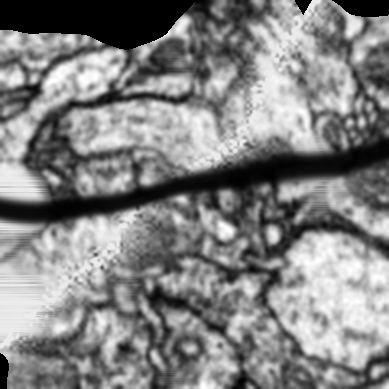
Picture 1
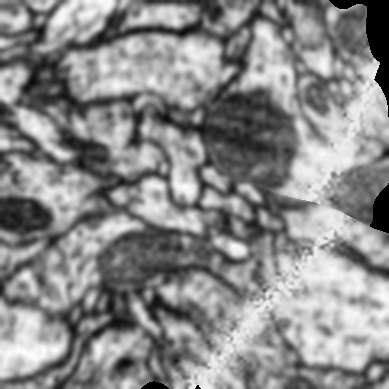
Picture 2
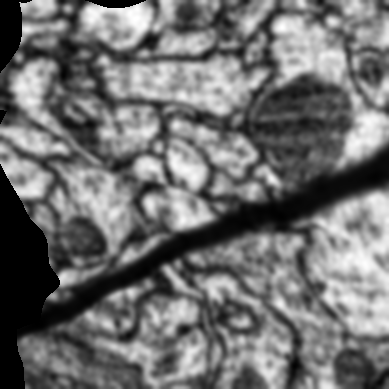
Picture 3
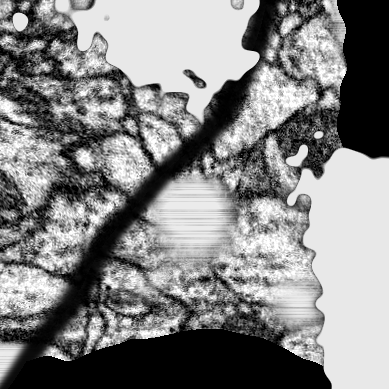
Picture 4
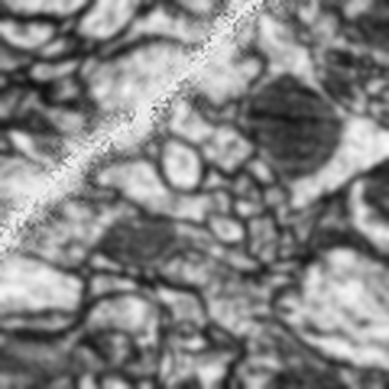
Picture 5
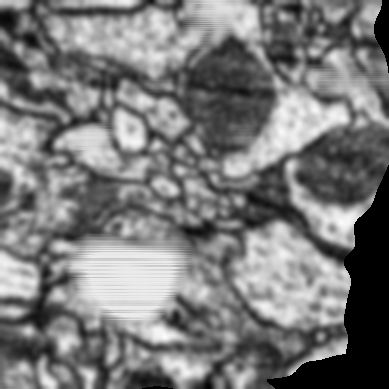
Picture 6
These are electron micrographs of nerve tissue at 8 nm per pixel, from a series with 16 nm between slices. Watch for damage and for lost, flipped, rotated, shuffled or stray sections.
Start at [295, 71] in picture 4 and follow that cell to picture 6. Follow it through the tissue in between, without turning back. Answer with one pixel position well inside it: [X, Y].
[339, 75]

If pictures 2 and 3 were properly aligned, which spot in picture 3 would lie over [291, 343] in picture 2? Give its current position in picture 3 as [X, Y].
[332, 311]

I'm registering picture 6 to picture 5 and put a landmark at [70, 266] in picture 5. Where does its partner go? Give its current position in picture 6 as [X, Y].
[29, 254]

